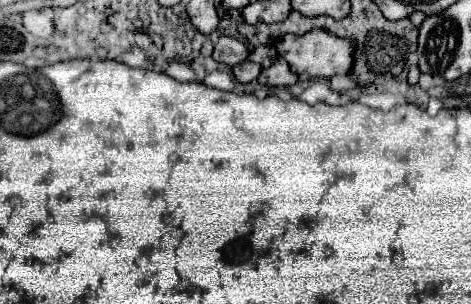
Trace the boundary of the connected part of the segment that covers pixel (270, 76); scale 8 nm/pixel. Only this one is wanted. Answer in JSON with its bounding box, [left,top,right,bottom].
[259,58,297,86]

